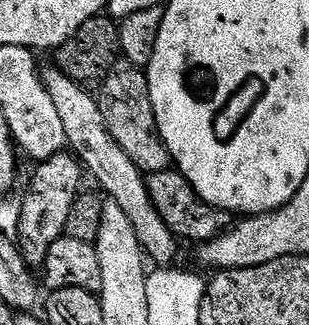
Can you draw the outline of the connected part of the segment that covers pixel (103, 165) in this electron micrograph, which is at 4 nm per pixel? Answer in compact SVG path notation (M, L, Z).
M60 70L44 73L43 83L46 91L55 104L55 111L59 114L59 122L63 122L65 139L68 147L75 153L78 161L83 165L84 171L89 172L97 179L97 184L106 193L108 199L113 200L127 214L128 221L135 228L135 238L139 240L141 251L145 253L154 265L169 266L174 263L177 256L178 237L159 218L153 203L149 201L149 191L145 186L146 177L140 168L134 166L131 158L123 154L123 150L111 138L105 125L98 101L88 96L82 85L75 83L70 76L64 76Z

